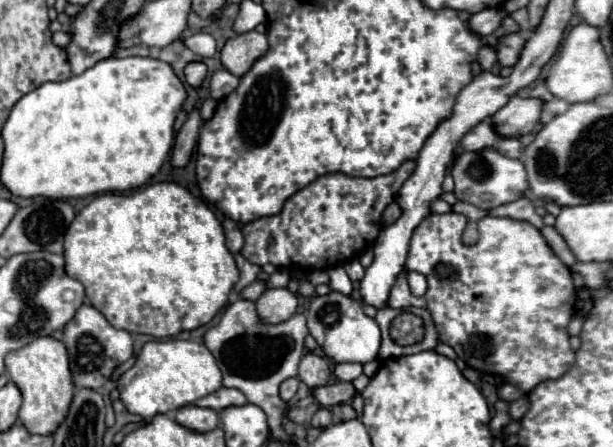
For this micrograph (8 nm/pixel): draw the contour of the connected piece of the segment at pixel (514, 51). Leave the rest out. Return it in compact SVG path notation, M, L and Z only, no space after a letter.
M519 31L519 33L511 33L511 35L501 37L501 41L497 45L497 57L503 67L513 67L517 63L529 35L531 35L531 31Z

